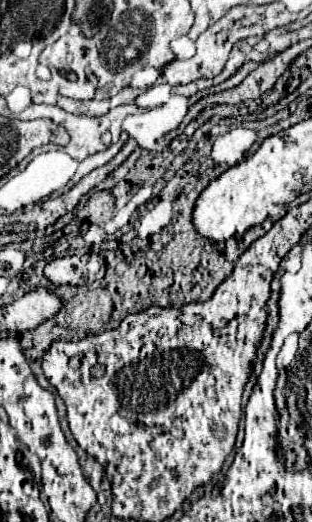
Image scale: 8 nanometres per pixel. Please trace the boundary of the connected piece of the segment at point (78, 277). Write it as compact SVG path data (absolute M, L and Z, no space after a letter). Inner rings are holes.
M83 254L83 256L65 256L51 260L45 270L45 278L51 284L91 284L105 276L105 260L97 254Z

